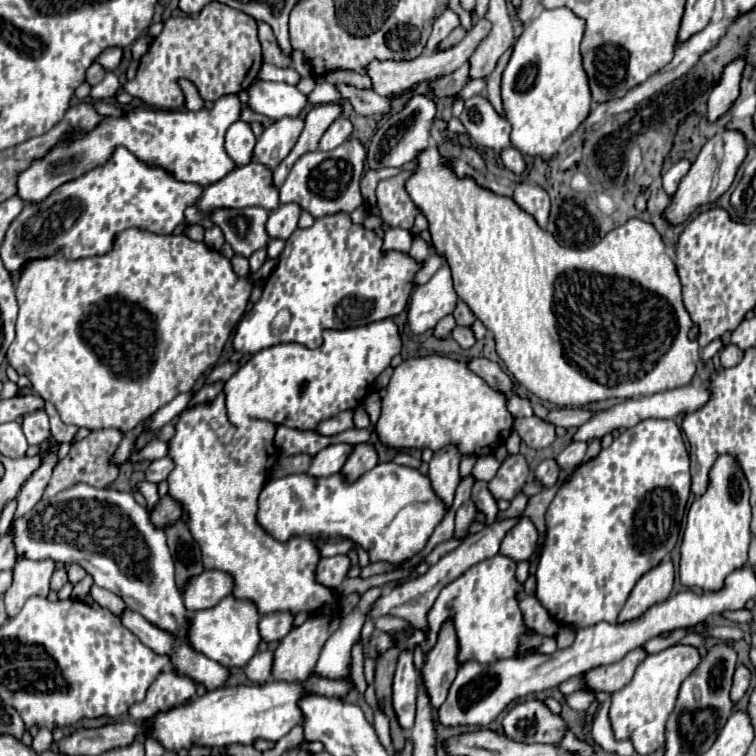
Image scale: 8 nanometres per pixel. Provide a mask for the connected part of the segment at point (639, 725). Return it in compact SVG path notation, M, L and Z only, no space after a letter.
M689 645L669 647L657 655L649 655L637 667L633 681L611 695L609 719L615 739L631 741L639 755L647 755L663 747L663 729L671 709L675 707L679 685L683 683L683 677L687 677L687 673L695 669L695 665L699 665L699 653L695 647Z

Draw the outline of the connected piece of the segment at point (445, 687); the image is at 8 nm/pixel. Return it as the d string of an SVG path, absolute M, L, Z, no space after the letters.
M445 621L437 635L437 643L427 653L427 663L423 669L427 693L435 709L439 709L447 699L449 687L459 669L457 655L459 655L459 643L457 643L455 627L451 621Z

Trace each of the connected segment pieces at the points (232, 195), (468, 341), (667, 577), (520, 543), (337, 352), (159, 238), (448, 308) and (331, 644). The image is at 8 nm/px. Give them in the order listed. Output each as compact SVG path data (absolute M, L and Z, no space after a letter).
M251 161L245 167L237 167L223 181L203 189L195 207L203 217L209 217L217 209L245 209L245 207L263 207L265 211L275 211L279 207L279 191L271 183L271 171L257 161Z
M457 327L451 337L455 337L455 341L459 341L459 345L461 345L463 349L469 349L469 347L475 343L473 331L471 331L469 327Z
M667 559L637 581L637 585L633 587L617 621L619 623L633 621L637 617L641 617L649 607L663 603L673 589L673 581L675 581L673 563Z
M519 517L515 527L503 537L499 553L513 559L515 563L527 561L535 551L537 537L539 537L539 533L537 533L535 525L527 517Z
M381 319L375 323L367 323L361 327L351 327L343 331L325 331L325 341L319 349L307 349L299 343L283 343L263 349L251 357L247 365L243 365L227 383L227 413L233 425L241 423L241 417L251 419L265 419L277 425L293 427L293 429L315 429L321 421L335 417L341 411L355 409L363 403L367 395L373 391L373 383L379 373L389 367L391 359L401 351L399 329L391 319Z
M125 229L115 239L115 249L107 253L107 257L85 257L79 261L67 261L67 253L59 253L59 257L49 257L47 261L31 261L31 265L23 267L21 281L15 287L19 315L15 325L15 341L7 351L7 361L19 375L29 377L33 391L37 395L41 395L45 401L51 401L57 407L63 423L73 423L77 427L87 427L91 431L109 427L127 431L139 425L139 421L151 417L155 409L163 407L179 393L185 393L187 389L195 387L201 373L219 359L221 349L231 337L233 327L245 313L251 289L253 289L251 279L235 275L231 261L223 257L219 251L209 249L205 243L195 243L185 235L155 235L141 229Z
M443 265L425 285L411 291L407 319L415 335L431 331L439 319L453 313L457 307L457 293L451 281L451 269Z
M381 587L369 589L365 595L361 595L355 609L341 619L339 629L325 641L321 649L321 655L313 669L317 677L331 679L331 681L339 681L339 679L351 681L351 667L353 667L351 649L359 641L361 627L379 597L381 597Z

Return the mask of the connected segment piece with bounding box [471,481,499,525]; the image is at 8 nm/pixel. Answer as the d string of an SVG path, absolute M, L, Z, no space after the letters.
M475 481L471 493L471 499L474 501L478 511L481 511L486 516L485 524L492 524L495 521L499 509L496 500L488 490L486 482Z

